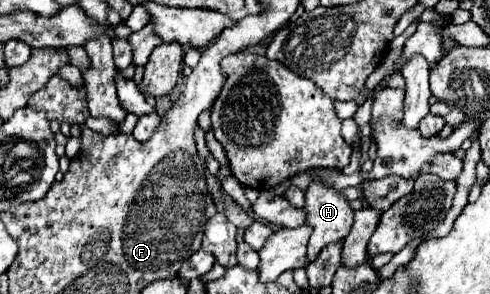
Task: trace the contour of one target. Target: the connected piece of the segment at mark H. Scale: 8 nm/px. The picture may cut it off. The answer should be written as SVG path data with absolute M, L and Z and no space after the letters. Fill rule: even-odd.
M311 183L305 193L305 213L307 225L313 227L309 245L307 245L307 259L313 263L323 247L329 243L345 239L353 225L353 209L349 201L335 189L323 183Z

